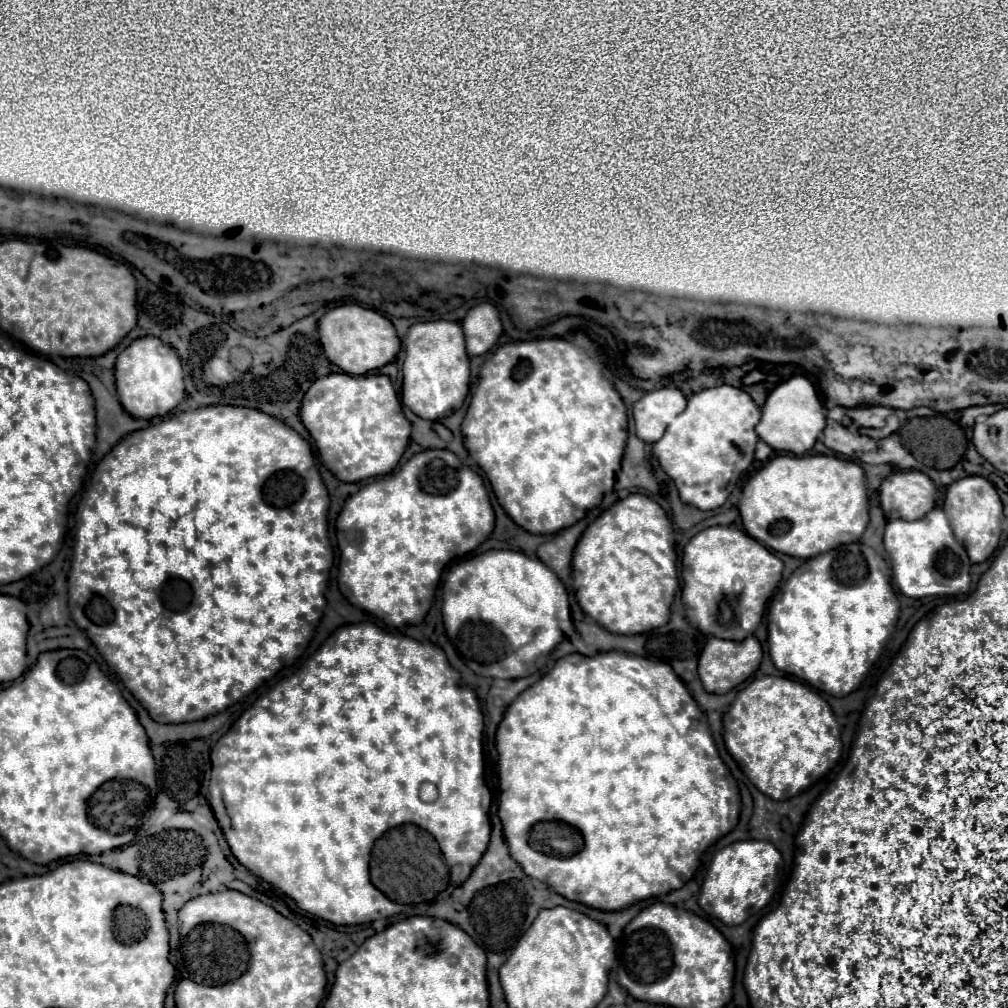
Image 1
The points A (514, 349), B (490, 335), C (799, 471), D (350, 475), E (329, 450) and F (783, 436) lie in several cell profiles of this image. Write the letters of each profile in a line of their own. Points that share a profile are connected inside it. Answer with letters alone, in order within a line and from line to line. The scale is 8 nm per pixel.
A
B
C
D E
F

